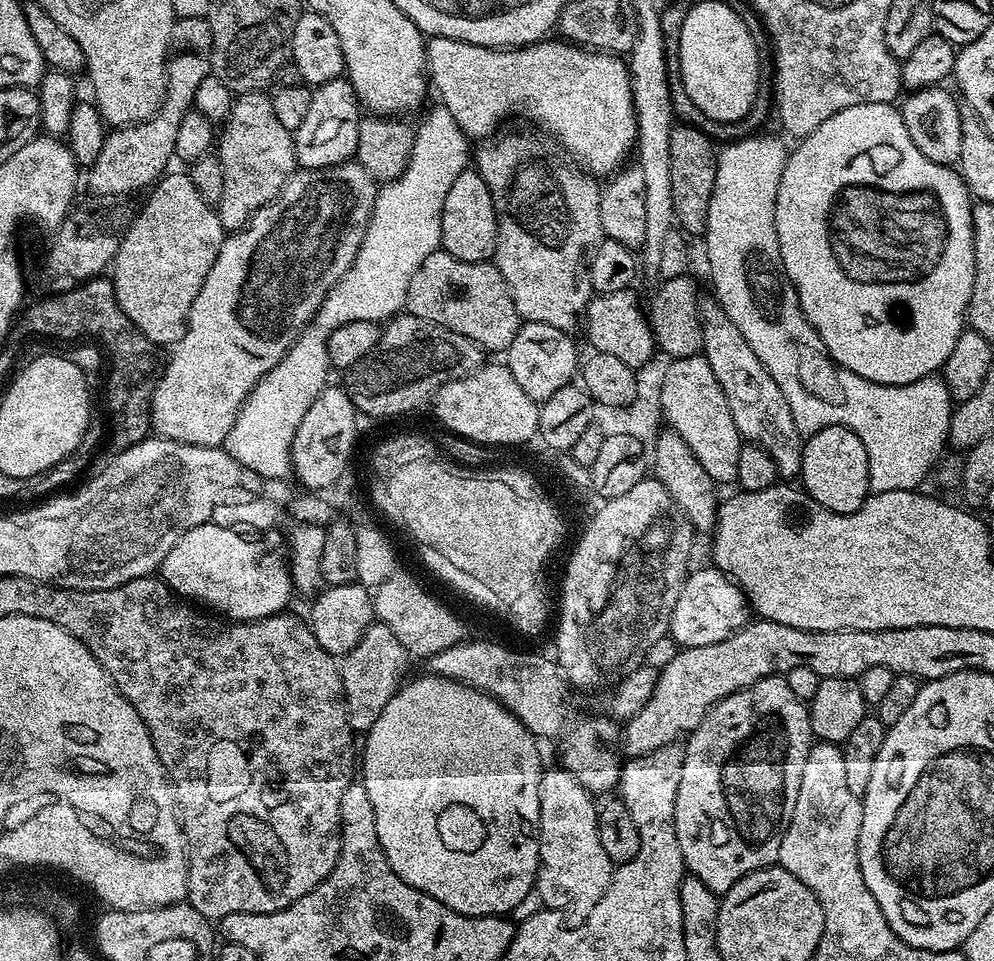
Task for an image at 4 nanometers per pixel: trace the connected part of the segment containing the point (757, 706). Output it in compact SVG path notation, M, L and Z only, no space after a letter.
M767 676L754 686L738 690L726 698L722 698L702 718L702 722L687 737L684 744L684 765L682 778L678 782L678 794L674 802L674 830L678 834L678 846L682 846L684 867L693 876L704 882L711 892L722 894L738 882L738 878L746 878L754 870L773 867L780 859L782 838L790 826L790 818L794 818L794 802L798 802L798 786L802 786L802 769L806 766L808 751L812 749L814 737L808 709L805 701L794 698L787 679L784 676Z

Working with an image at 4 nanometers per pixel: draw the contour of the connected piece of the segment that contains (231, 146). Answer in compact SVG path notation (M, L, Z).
M267 91L242 92L231 101L228 115L222 121L222 127L218 132L218 155L222 166L222 198L218 205L220 221L226 230L239 230L247 224L251 218L261 208L270 203L287 182L288 177L297 171L296 162L296 141L293 133L278 122L274 115L272 97Z

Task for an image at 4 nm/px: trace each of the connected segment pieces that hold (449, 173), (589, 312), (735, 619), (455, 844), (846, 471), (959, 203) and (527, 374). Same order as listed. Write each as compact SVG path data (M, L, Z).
M443 106L435 107L432 109L429 107L419 117L420 124L415 125L414 150L410 150L410 158L404 173L397 180L387 181L377 191L370 222L366 226L362 244L350 270L346 270L346 274L342 274L340 281L326 294L322 306L316 311L316 317L304 327L298 339L290 346L288 353L256 383L252 393L244 399L244 405L236 415L234 426L223 442L222 447L225 452L230 453L243 468L249 468L265 480L280 482L285 479L283 476L293 475L292 443L294 434L298 430L298 422L302 422L306 410L310 410L310 402L314 402L314 398L318 398L318 394L329 383L328 339L330 334L346 322L391 320L408 303L410 277L414 274L414 270L418 270L418 266L422 266L422 262L426 262L426 258L430 258L430 254L434 254L440 248L442 206L446 206L446 194L450 186L454 186L454 178L458 178L458 174L462 174L469 167L470 140L458 126L458 122L454 122L454 114L450 114L450 110L446 110Z
M623 288L617 292L602 292L593 295L588 302L588 308L582 317L582 328L588 331L588 340L595 351L602 354L614 354L614 358L626 362L633 370L640 370L640 367L651 358L652 352L657 351L656 341L652 339L652 327L648 325L645 305L640 305L640 300L635 296L632 288Z
M707 567L689 571L682 594L678 594L678 602L674 602L668 635L680 648L714 646L714 642L730 638L749 623L750 605L744 591L719 568Z
M423 674L417 680L409 679L396 691L394 698L386 702L386 710L378 714L378 722L363 737L362 783L370 794L370 806L374 806L374 822L378 830L378 842L398 878L426 894L430 894L442 906L463 916L504 916L511 914L514 906L534 890L536 871L540 865L540 748L537 737L522 726L522 722L510 710L506 710L492 696L448 680L445 676Z
M826 426L803 441L804 453L798 477L803 491L814 498L816 504L838 514L850 514L863 506L870 495L868 479L870 466L866 446L849 428Z
M895 103L863 104L838 110L834 118L826 118L826 122L822 122L822 126L814 130L814 134L803 137L797 144L800 145L791 149L788 160L784 163L774 210L774 226L778 230L778 246L784 269L798 294L804 317L810 322L810 326L814 326L818 338L822 338L834 363L841 364L846 370L870 382L898 386L913 384L923 376L939 373L946 358L950 358L950 350L954 350L954 342L958 342L961 332L965 331L970 290L974 286L976 273L972 229L974 200L959 171L947 164L930 162L930 158L926 158L926 154L922 154L922 150L914 146L914 138L910 138L910 130L906 130L906 122Z
M546 322L521 323L518 334L514 334L514 342L506 349L506 367L531 400L543 402L550 394L562 390L562 386L573 383L578 360L576 364L576 344L572 338L569 333L558 330L558 326L546 326Z

